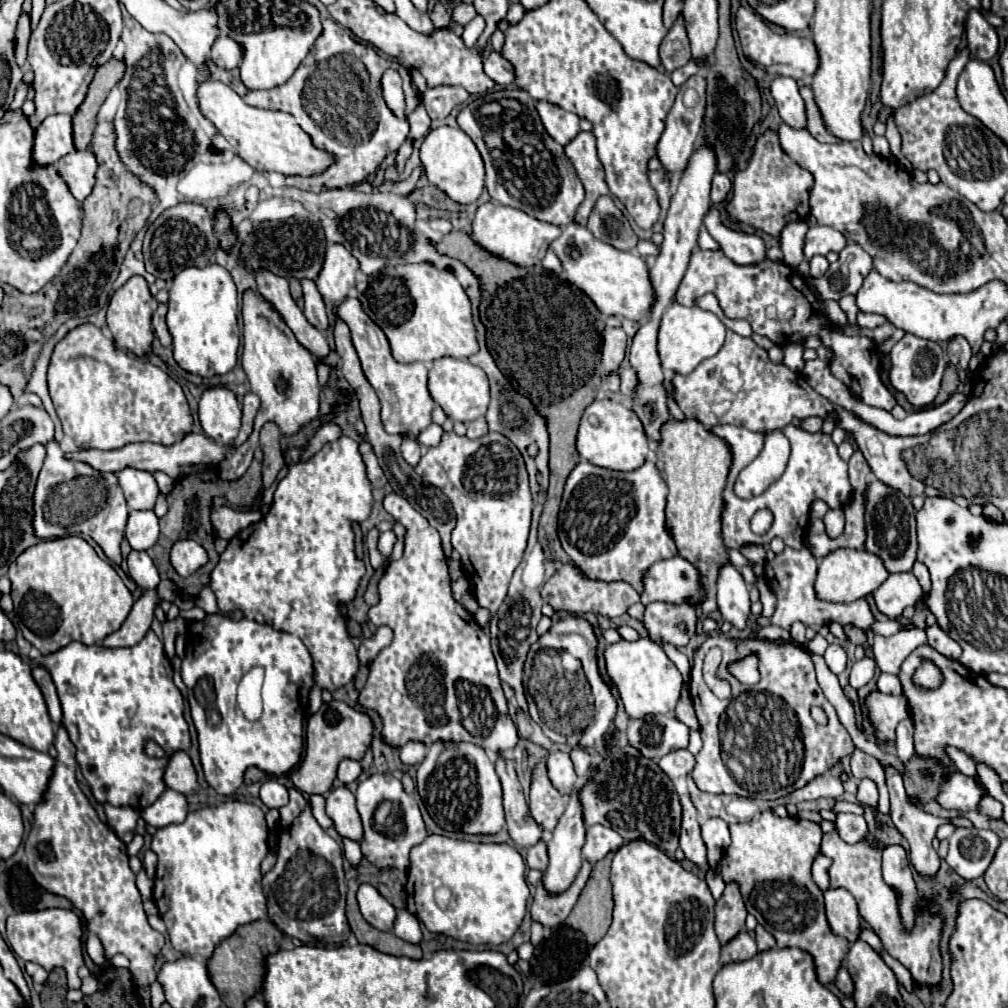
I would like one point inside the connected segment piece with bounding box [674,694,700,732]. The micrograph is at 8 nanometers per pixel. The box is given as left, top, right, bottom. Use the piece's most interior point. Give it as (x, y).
(684, 711)

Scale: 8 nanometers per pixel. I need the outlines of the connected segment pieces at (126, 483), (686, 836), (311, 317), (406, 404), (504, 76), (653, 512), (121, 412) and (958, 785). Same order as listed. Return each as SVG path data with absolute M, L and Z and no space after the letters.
M124 468L118 472L118 482L130 510L150 510L158 498L158 486L150 472Z
M688 794L680 796L682 804L682 830L680 830L680 850L684 852L686 860L694 862L696 866L706 866L706 846L700 838L700 826L696 820L696 808Z
M302 280L302 288L304 288L304 316L310 324L314 324L314 328L318 328L322 334L328 332L328 316L326 316L326 306L322 302L320 292L316 290L316 284L312 280Z
M346 298L338 306L338 318L348 324L350 338L352 338L352 344L358 352L364 376L372 384L372 388L376 390L376 394L380 398L384 430L388 434L410 436L410 434L418 434L420 430L430 426L432 424L430 412L434 408L434 400L430 398L428 388L426 388L426 374L428 374L426 366L422 362L398 364L392 358L392 352L390 352L390 346L388 346L384 332L376 324L370 322L370 318L364 314L364 310L356 298Z
M490 52L486 58L484 58L484 72L488 78L492 78L496 84L512 84L514 80L514 70L512 70L512 64L508 60L504 60L498 52Z
M586 460L578 462L578 466L570 472L568 480L566 480L566 488L564 488L564 496L562 496L562 506L560 506L560 514L558 514L558 538L562 542L562 548L564 552L570 556L572 562L576 562L576 566L582 568L582 572L588 576L588 578L594 578L594 580L604 580L604 582L614 582L614 580L624 580L628 582L630 586L634 586L638 592L642 592L642 572L658 562L658 560L664 560L664 558L672 558L676 554L676 546L674 546L674 540L670 538L668 530L664 528L664 506L666 506L666 484L664 484L664 478L660 474L660 470L656 468L656 464L652 460L644 462L640 468L632 470L632 472L616 472L616 470L606 470L606 468L598 468Z
M86 322L70 330L54 348L48 390L62 430L80 448L114 450L130 442L176 444L192 432L194 420L186 396L158 366L114 346L114 340Z
M954 772L944 788L942 794L938 794L938 802L948 808L948 810L960 810L960 812L968 812L968 810L976 810L980 796L986 790L982 790L980 786L976 786L974 778L964 776L962 772Z

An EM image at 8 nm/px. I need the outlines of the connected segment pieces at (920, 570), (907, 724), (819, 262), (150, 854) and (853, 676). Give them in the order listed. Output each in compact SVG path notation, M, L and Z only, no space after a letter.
M916 562L916 564L914 564L914 568L912 568L912 572L916 574L918 582L924 586L924 594L926 594L926 592L928 592L928 588L930 588L930 576L928 576L928 568L926 568L922 562Z
M910 718L902 720L896 728L896 752L902 762L908 762L914 754L914 722Z
M814 256L810 260L810 274L812 274L812 278L820 278L828 270L828 266L830 266L830 262L824 256Z
M147 850L142 862L145 867L147 876L153 879L156 873L158 857L152 850Z
M862 658L862 660L858 660L854 666L852 666L852 670L850 670L850 686L852 688L862 688L864 684L868 684L868 680L872 680L874 678L874 672L876 672L876 662L874 662L874 658Z

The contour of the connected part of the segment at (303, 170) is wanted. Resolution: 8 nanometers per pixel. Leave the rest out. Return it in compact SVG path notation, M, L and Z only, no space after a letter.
M204 80L196 90L196 100L204 118L208 118L216 130L236 148L236 154L246 160L254 170L274 170L280 174L312 176L324 172L332 156L312 146L308 134L296 124L294 116L286 112L272 112L248 106L230 86L218 80Z

